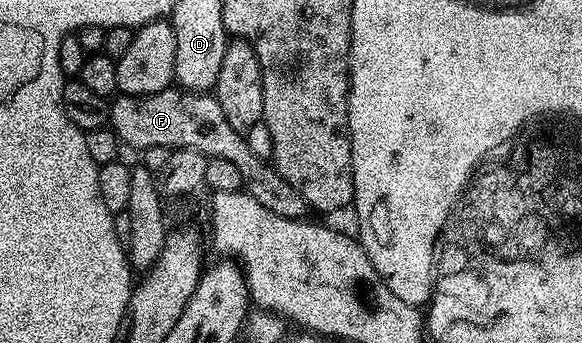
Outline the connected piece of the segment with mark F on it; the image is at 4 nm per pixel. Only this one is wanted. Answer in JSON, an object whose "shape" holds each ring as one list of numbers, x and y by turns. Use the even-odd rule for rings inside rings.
{"shape":[[182,88,162,90,156,94,120,93,111,102,109,126,118,134,124,147,136,146,139,152,154,146,164,146,172,151,193,148,206,158,229,160,241,172,243,190,253,196,261,208,269,208,269,212,277,212,277,216,308,217,309,207,297,188,284,182,268,159,253,156,253,148,249,148,246,137,239,134,233,124,229,124,214,93]]}

